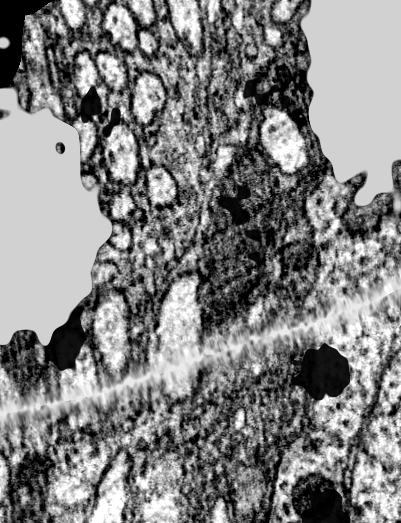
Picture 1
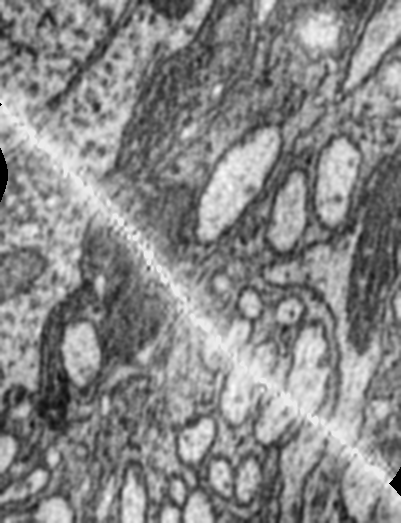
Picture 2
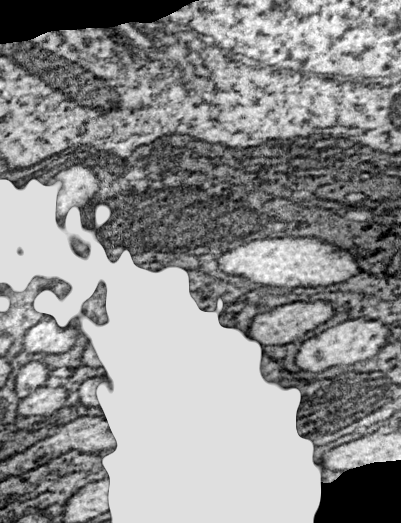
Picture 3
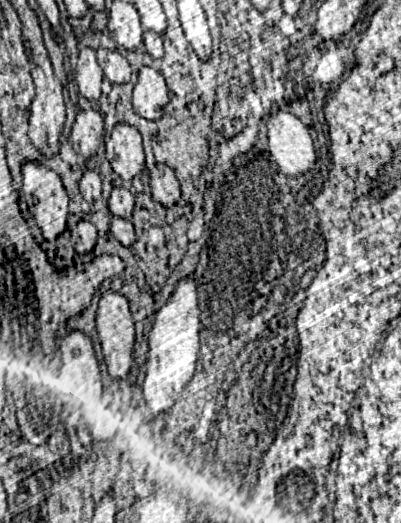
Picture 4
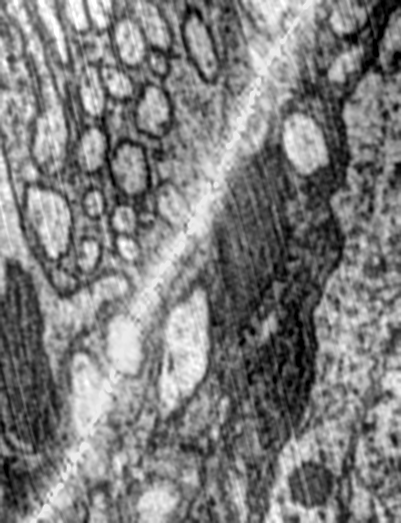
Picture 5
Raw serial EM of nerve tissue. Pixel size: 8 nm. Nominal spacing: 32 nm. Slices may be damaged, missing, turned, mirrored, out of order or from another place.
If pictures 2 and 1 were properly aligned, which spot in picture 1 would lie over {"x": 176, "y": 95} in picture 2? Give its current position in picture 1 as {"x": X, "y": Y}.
{"x": 277, "y": 403}

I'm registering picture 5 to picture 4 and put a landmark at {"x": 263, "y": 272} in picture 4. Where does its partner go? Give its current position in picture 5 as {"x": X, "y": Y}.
{"x": 276, "y": 269}

